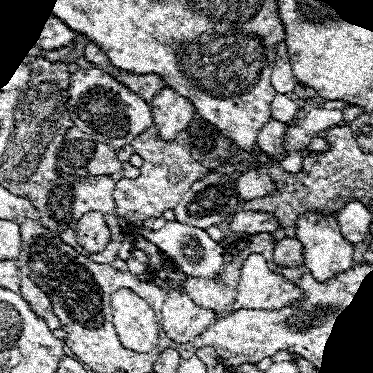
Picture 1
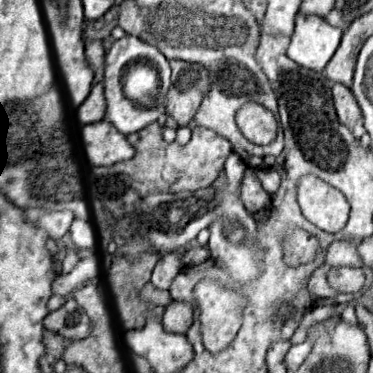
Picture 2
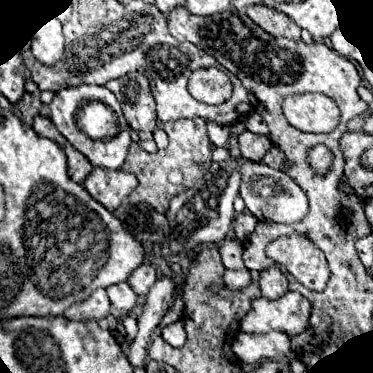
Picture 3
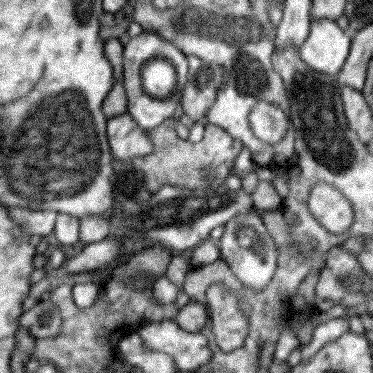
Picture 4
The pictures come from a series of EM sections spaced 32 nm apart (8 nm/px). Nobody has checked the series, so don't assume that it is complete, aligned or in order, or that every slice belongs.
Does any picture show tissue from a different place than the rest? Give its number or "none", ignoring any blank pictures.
none

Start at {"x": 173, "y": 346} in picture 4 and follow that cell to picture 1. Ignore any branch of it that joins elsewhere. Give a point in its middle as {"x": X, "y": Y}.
{"x": 326, "y": 253}

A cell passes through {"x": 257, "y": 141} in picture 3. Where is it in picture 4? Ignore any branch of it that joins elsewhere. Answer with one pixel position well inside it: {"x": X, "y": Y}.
{"x": 266, "y": 197}

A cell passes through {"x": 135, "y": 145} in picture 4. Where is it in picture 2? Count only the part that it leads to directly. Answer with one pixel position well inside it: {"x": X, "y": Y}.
{"x": 105, "y": 148}

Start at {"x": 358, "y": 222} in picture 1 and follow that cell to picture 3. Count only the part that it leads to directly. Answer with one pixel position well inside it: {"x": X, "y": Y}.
{"x": 251, "y": 348}

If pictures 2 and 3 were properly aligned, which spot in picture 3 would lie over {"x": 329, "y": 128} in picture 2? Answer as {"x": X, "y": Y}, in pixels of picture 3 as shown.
{"x": 271, "y": 47}

